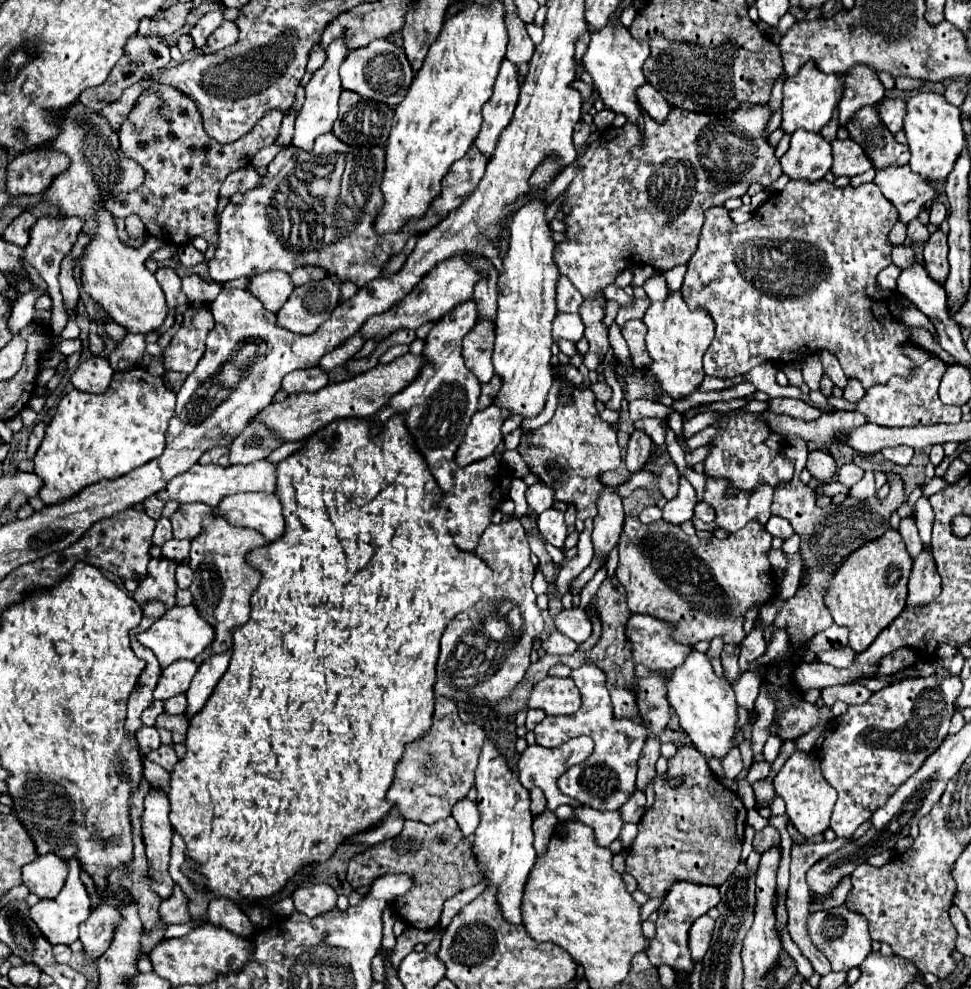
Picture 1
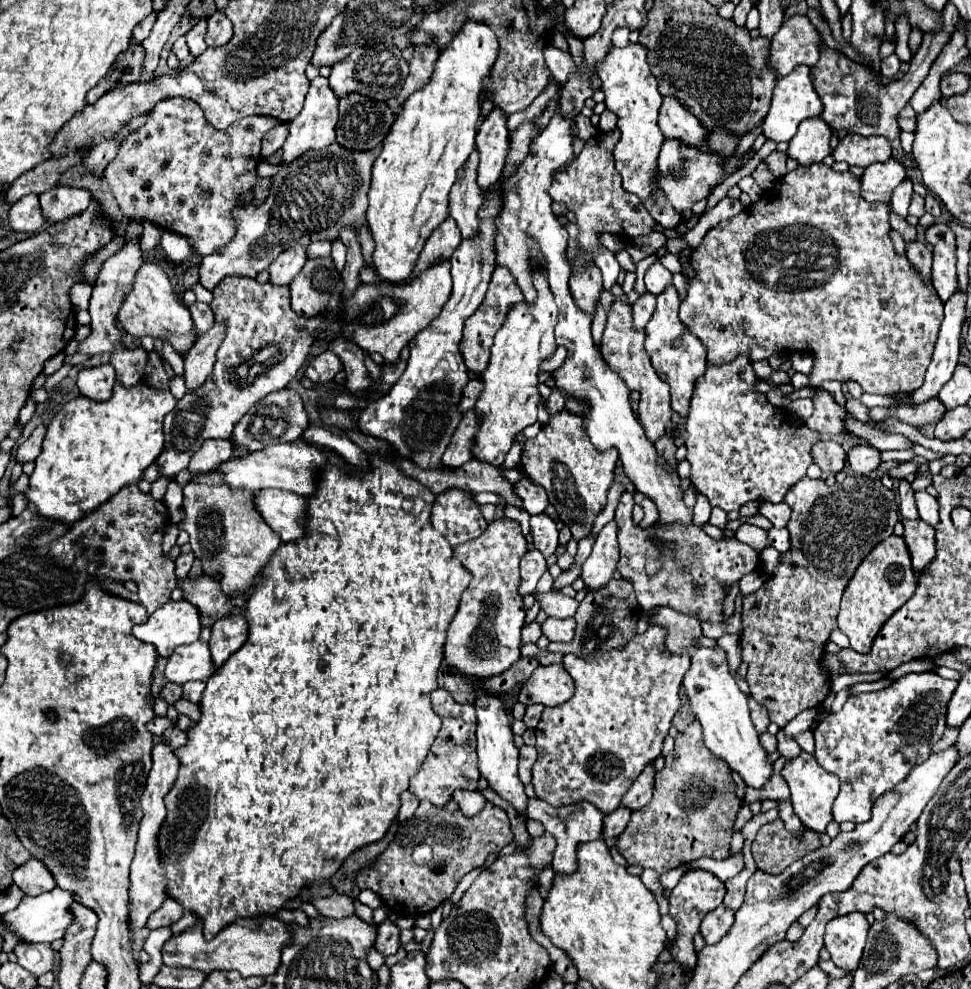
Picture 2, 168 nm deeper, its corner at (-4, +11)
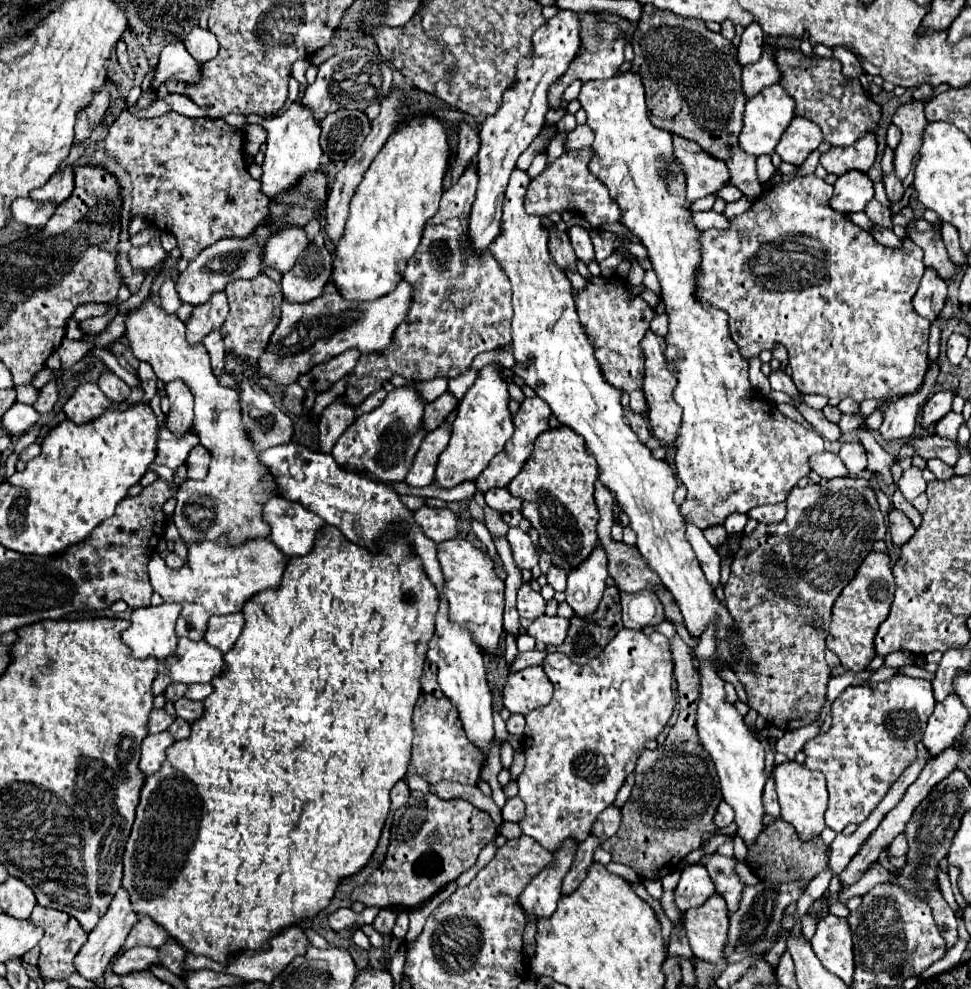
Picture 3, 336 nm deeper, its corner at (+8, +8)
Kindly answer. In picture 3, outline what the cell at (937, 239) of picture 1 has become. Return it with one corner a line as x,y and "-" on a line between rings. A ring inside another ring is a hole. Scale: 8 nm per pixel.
926,268
922,282
920,282
920,288
912,300
916,312
932,322
940,314
944,300
946,300
946,282
940,280
936,270

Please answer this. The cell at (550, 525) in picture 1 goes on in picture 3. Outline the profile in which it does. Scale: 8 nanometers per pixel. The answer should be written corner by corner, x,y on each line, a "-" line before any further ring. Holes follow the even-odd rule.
512,526
508,530
506,538
512,544
512,554
514,554
514,560
520,568
534,568
538,564
538,550
536,550
534,542
530,540
528,532

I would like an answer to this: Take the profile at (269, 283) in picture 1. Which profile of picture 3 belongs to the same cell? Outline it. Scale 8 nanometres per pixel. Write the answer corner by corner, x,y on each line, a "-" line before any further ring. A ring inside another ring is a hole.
292,226
278,228
278,232
266,244
264,266
284,274
296,264
298,256
306,246
308,246
308,238
302,228
292,228

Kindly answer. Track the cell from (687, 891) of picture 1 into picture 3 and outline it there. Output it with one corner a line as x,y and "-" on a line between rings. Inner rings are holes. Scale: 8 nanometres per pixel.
686,866
674,890
674,904
680,912
688,912
688,908
698,908
700,904
704,904
714,892
714,884
704,866

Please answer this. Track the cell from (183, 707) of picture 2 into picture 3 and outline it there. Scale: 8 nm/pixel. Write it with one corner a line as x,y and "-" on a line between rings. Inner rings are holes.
188,698
176,700
174,708
176,708
176,716
182,720
188,720
188,724
192,724
194,720
198,720
202,716
202,702
194,702

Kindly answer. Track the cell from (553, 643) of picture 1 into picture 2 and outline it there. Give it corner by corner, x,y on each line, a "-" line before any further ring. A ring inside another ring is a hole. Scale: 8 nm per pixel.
548,617
542,623
542,633
550,641
572,641
574,629
576,629
574,619
552,619
552,617

